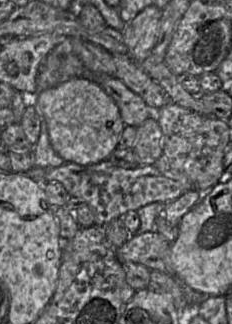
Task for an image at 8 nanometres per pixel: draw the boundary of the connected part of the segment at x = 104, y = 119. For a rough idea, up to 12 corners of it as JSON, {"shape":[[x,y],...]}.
{"shape":[[74,77],[34,107],[67,163],[108,160],[125,127],[98,83]]}

